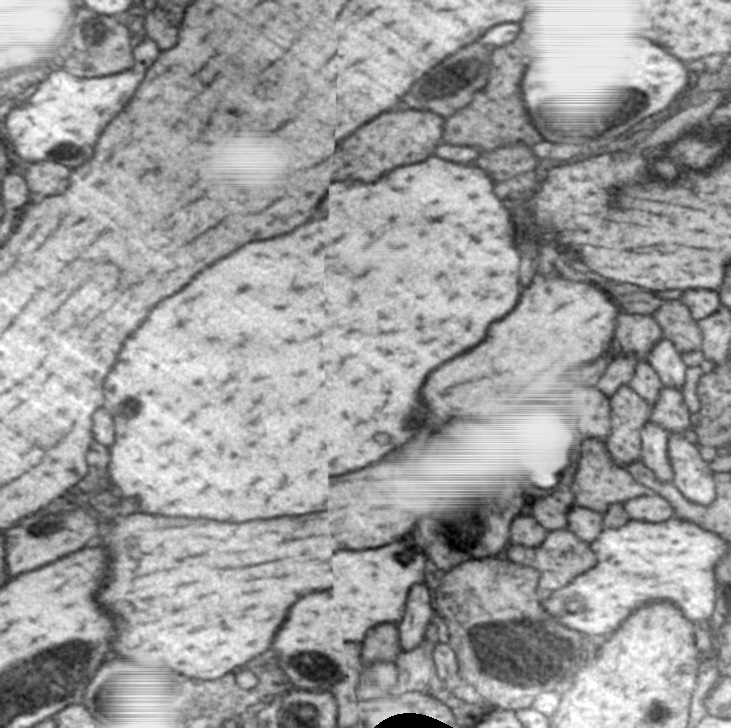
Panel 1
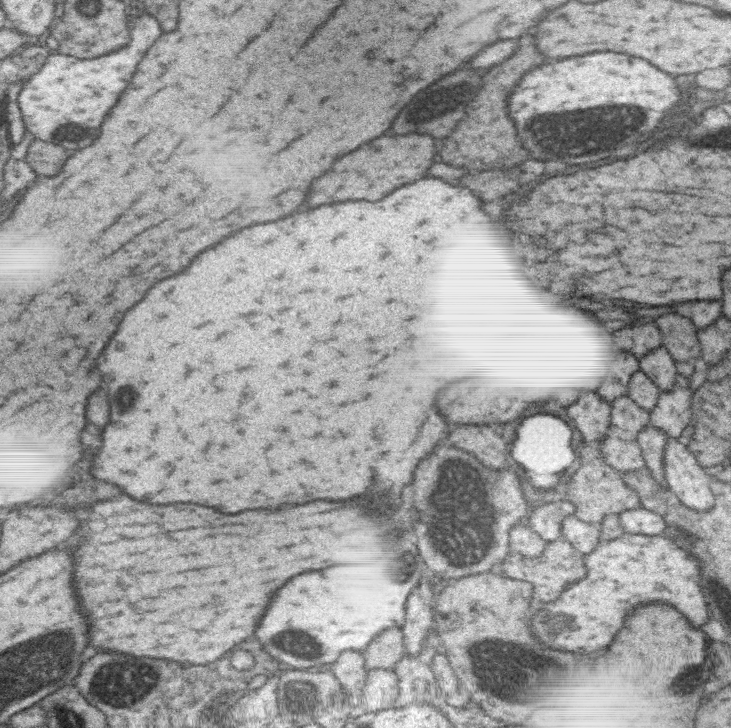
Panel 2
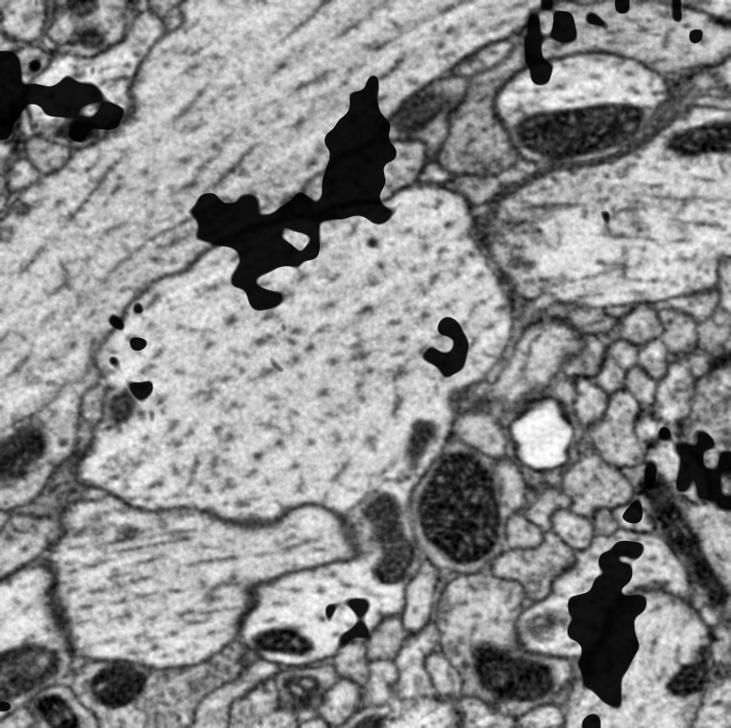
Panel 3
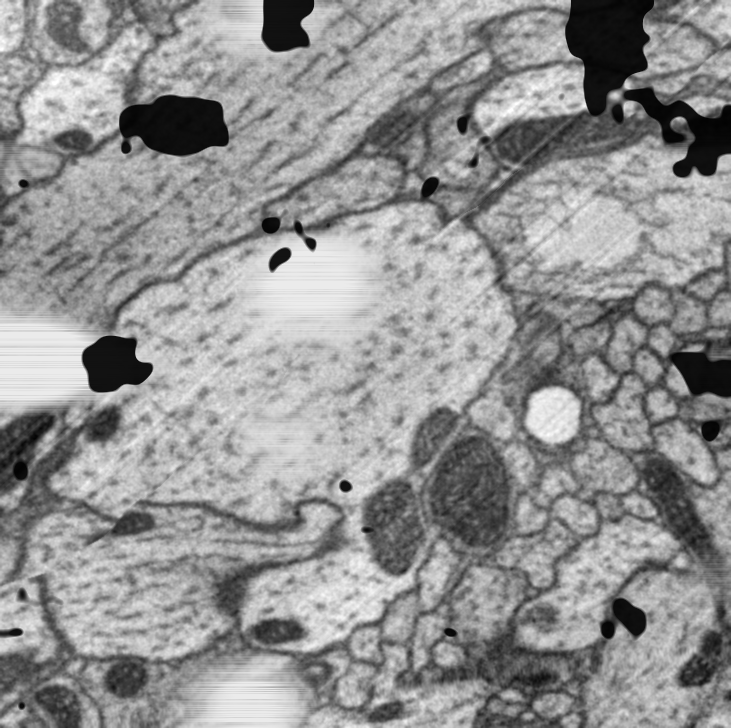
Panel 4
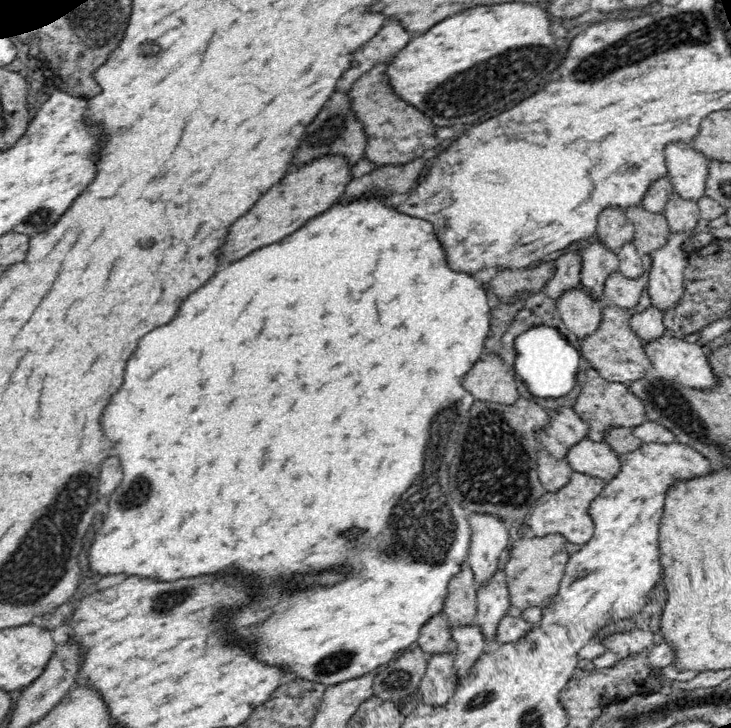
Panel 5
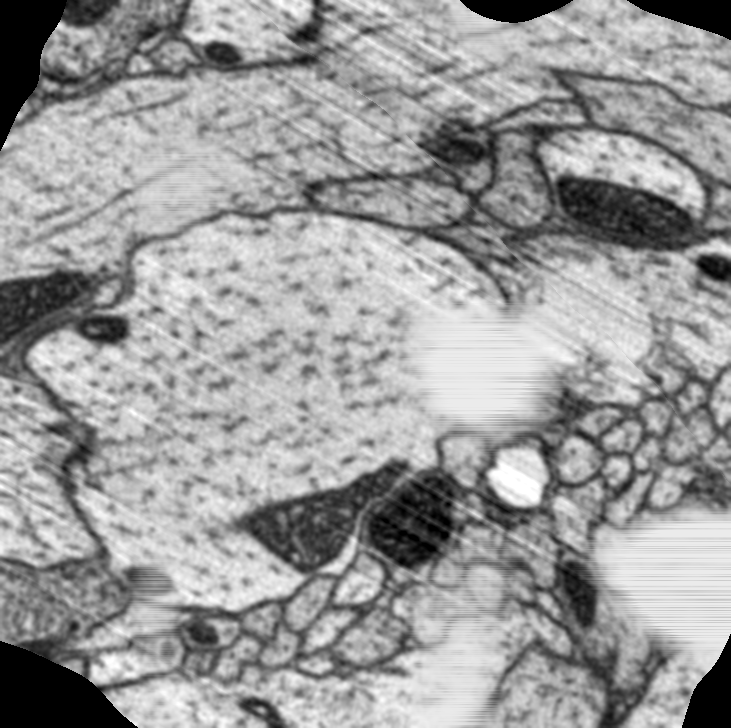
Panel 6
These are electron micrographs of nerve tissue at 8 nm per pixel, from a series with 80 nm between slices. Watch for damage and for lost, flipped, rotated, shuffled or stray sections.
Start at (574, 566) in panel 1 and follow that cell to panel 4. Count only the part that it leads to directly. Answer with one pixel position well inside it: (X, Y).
(538, 556)

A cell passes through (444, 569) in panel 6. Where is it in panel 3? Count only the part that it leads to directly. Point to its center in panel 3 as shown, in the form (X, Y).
(520, 534)

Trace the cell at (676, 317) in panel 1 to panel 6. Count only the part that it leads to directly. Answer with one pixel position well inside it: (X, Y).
(683, 445)

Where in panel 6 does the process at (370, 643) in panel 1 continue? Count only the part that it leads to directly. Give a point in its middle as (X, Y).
(306, 607)

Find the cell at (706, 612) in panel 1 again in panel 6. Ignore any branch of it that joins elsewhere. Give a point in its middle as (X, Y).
(268, 720)

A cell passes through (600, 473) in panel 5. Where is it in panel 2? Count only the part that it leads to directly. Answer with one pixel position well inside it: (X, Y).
(585, 537)

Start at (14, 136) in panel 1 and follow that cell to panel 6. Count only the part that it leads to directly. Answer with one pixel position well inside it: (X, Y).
(232, 25)

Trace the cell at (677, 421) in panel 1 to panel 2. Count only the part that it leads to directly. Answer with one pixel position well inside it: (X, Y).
(672, 414)

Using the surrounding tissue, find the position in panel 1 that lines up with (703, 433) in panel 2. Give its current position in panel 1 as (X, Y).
(702, 416)

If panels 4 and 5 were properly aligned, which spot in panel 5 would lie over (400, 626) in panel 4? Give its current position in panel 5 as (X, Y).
(464, 617)

